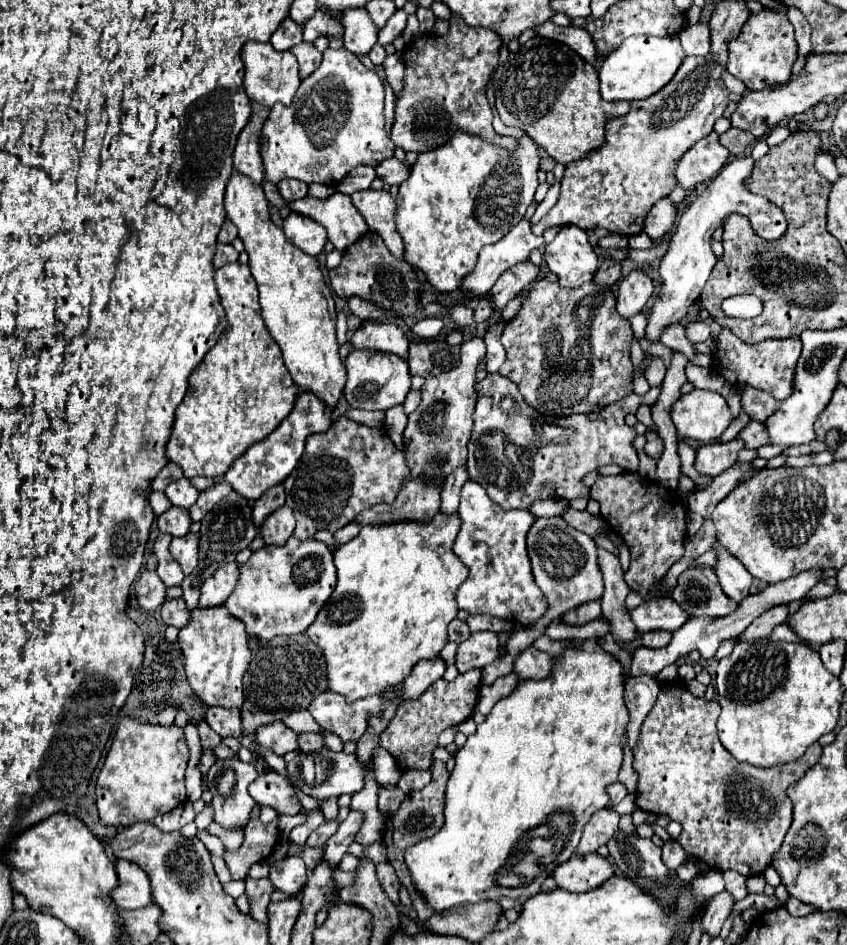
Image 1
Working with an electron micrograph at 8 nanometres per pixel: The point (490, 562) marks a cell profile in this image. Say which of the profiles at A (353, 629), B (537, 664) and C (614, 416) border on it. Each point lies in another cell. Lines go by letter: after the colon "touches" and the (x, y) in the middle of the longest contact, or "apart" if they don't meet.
A: touches (460, 559)
B: apart
C: touches (494, 500)

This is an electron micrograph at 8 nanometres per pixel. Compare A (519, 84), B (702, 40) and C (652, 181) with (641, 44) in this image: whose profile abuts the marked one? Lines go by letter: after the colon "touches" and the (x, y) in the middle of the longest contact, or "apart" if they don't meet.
A: touches (601, 95)
B: touches (681, 45)
C: touches (660, 88)

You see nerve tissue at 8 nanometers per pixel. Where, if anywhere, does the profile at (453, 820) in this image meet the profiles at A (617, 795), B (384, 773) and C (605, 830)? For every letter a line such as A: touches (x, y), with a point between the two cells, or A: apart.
A: touches (607, 791)
B: apart
C: touches (592, 814)

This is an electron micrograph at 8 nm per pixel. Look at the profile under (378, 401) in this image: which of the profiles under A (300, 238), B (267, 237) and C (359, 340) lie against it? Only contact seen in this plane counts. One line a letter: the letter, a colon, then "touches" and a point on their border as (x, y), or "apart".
A: apart
B: touches (346, 377)
C: touches (381, 351)

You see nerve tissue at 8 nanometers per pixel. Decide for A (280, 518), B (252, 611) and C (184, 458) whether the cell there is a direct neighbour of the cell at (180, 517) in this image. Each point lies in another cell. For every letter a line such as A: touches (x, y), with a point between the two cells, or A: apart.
A: apart
B: apart
C: apart

